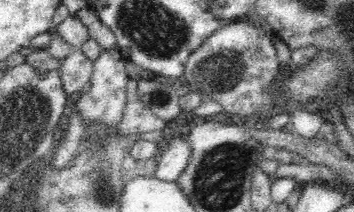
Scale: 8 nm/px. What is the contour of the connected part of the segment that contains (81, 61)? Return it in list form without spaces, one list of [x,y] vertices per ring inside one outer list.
[[[81,49],[73,50],[60,63],[61,83],[66,97],[75,91],[80,91],[82,86],[89,81],[93,71],[93,62],[87,59]]]

